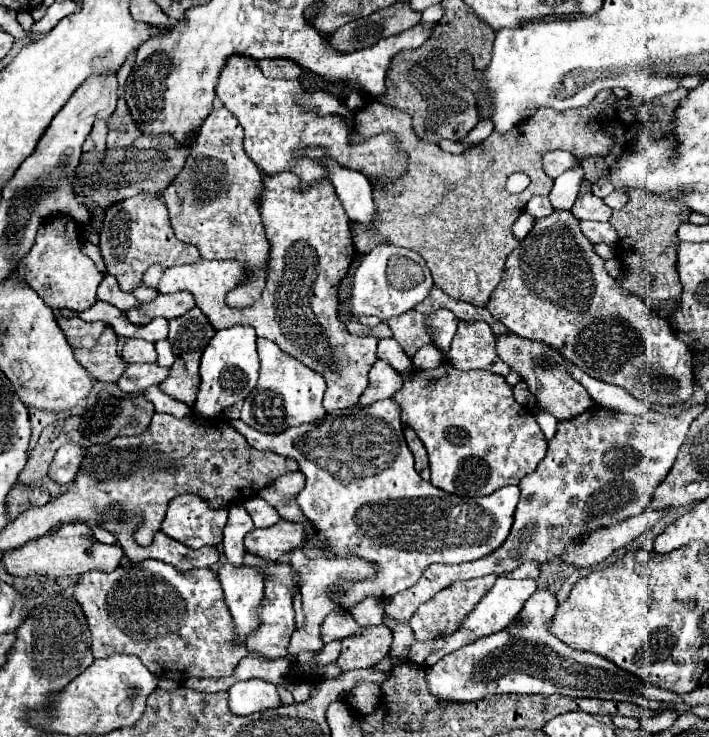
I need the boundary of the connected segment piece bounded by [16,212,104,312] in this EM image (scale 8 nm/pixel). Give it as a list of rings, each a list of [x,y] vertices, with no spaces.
[[[60,212],[56,220],[38,228],[36,242],[16,272],[24,284],[34,288],[40,298],[44,298],[46,306],[68,308],[72,312],[82,312],[96,302],[96,288],[104,278],[96,264],[82,252],[78,222],[64,212]]]

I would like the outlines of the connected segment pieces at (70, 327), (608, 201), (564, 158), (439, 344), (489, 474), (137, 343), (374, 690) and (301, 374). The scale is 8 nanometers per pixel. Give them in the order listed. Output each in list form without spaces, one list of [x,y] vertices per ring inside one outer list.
[[[78,316],[60,318],[58,326],[62,328],[62,332],[66,334],[66,340],[72,346],[84,346],[84,348],[92,348],[100,334],[104,332],[104,328],[108,328],[106,322],[84,322]]]
[[[614,190],[612,194],[608,194],[604,198],[604,204],[610,206],[610,208],[624,208],[626,202],[628,202],[628,196],[624,192],[618,192],[618,190]]]
[[[562,150],[548,152],[544,156],[544,170],[550,178],[558,178],[560,174],[564,174],[566,170],[572,170],[578,164],[580,164],[580,160],[576,156],[572,156],[570,152],[562,152]]]
[[[438,310],[438,314],[428,314],[428,326],[432,330],[434,346],[446,356],[458,326],[458,318],[450,310]]]
[[[442,362],[430,370],[416,370],[404,378],[402,388],[392,396],[402,410],[402,424],[416,430],[430,458],[430,482],[440,490],[466,498],[488,496],[494,490],[518,484],[546,456],[546,440],[540,434],[534,414],[520,406],[512,396],[512,386],[504,376],[490,370],[458,370],[450,362]]]
[[[130,338],[126,340],[122,348],[122,358],[124,362],[156,362],[156,348],[152,342],[140,340],[140,338]]]
[[[358,682],[348,692],[346,698],[354,710],[362,714],[370,714],[380,702],[380,684],[378,682]]]
[[[258,338],[258,354],[260,354],[260,378],[252,394],[244,400],[240,420],[250,428],[266,434],[278,434],[284,428],[300,426],[304,422],[314,422],[326,416],[322,408],[322,396],[326,390],[324,378],[304,366],[300,360],[284,354],[272,340]]]

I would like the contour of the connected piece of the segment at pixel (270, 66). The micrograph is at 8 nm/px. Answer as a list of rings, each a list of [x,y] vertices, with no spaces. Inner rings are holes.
[[[264,58],[264,60],[258,60],[256,66],[264,72],[266,78],[294,80],[294,78],[300,78],[304,72],[304,68],[300,64],[296,64],[294,60],[288,60],[288,58]]]

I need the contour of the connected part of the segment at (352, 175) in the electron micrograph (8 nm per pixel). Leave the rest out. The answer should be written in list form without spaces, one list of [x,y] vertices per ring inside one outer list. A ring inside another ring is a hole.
[[[300,150],[300,154],[312,154],[312,158],[324,160],[324,166],[328,166],[330,182],[334,184],[336,194],[350,220],[366,230],[372,230],[372,224],[378,214],[372,198],[372,184],[356,170],[344,170],[340,166],[332,166],[332,160],[326,158],[320,150]]]

